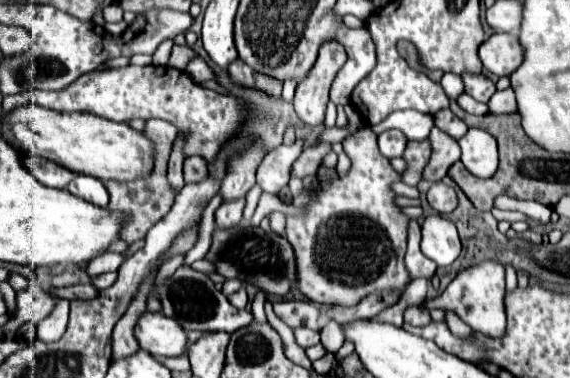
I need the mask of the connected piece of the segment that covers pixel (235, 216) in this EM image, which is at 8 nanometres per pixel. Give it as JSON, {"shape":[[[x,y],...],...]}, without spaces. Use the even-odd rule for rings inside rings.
{"shape":[[[245,199],[221,203],[221,207],[215,211],[215,223],[219,229],[231,229],[237,227],[241,221],[241,213],[245,207]]]}

